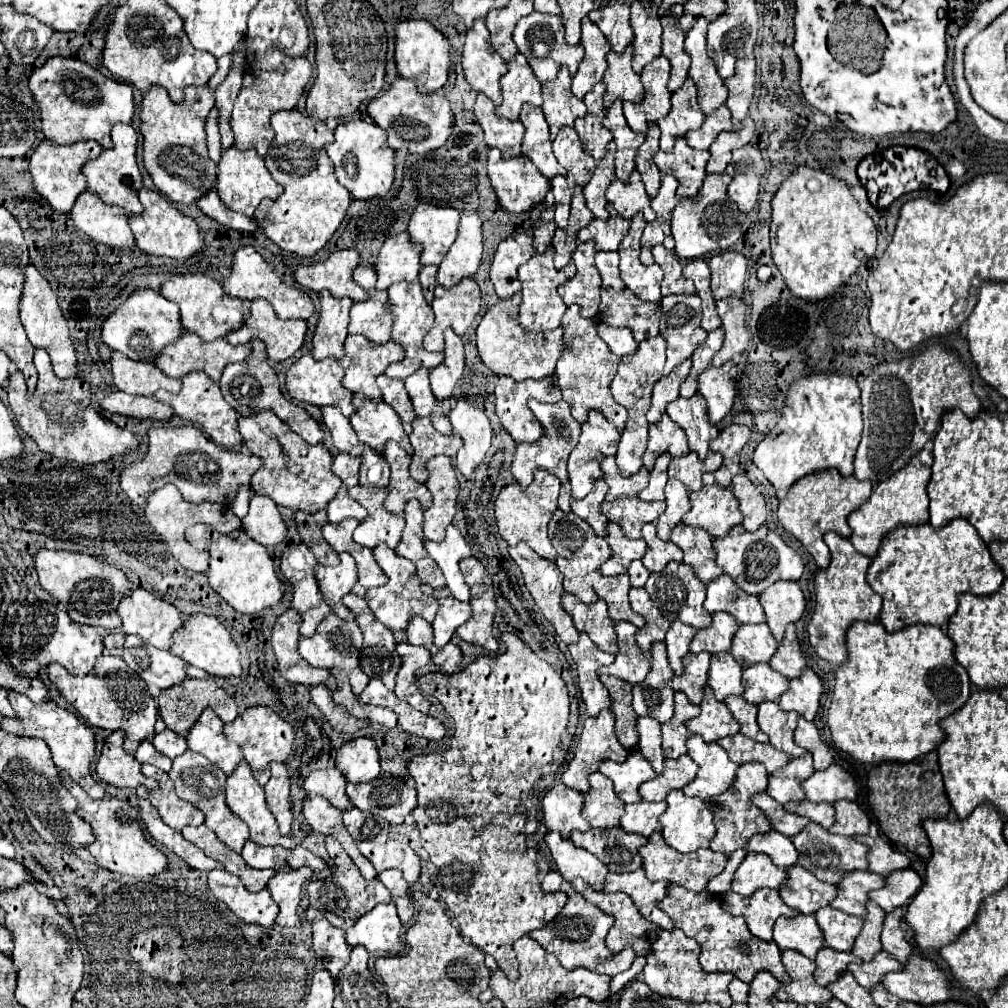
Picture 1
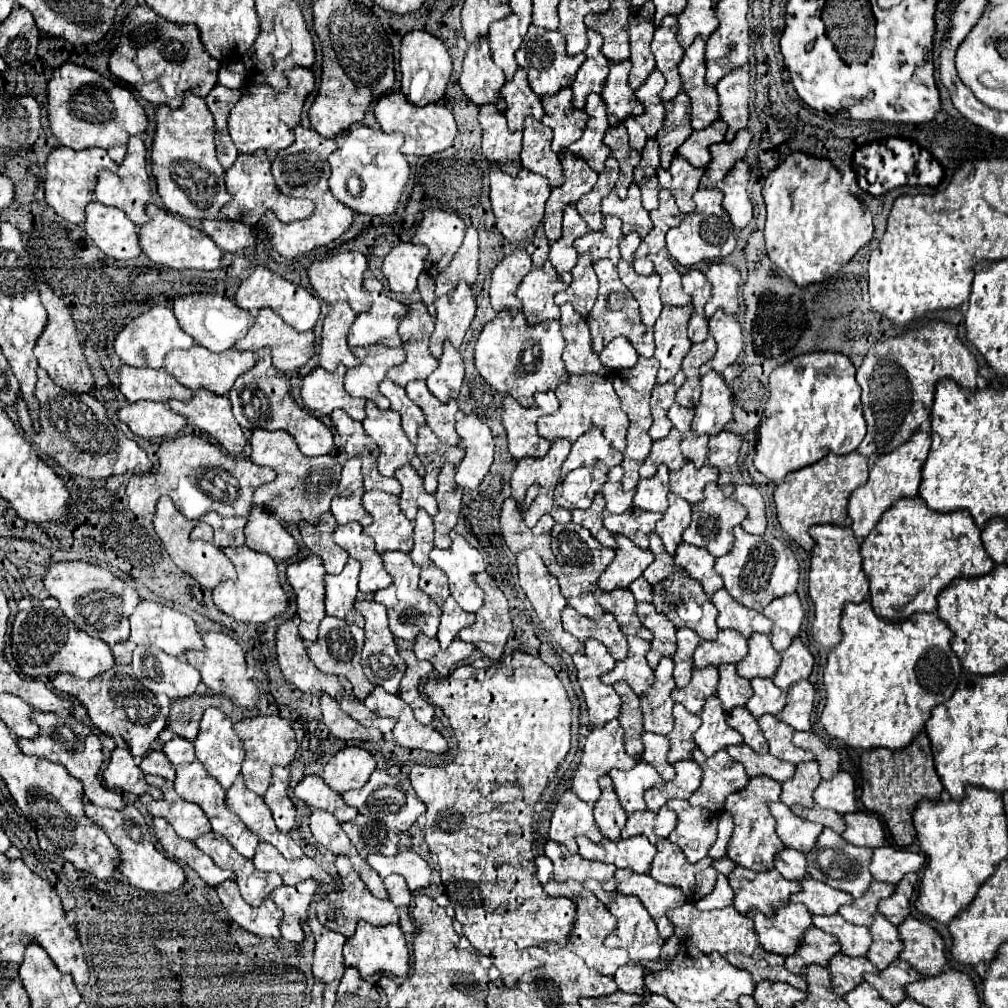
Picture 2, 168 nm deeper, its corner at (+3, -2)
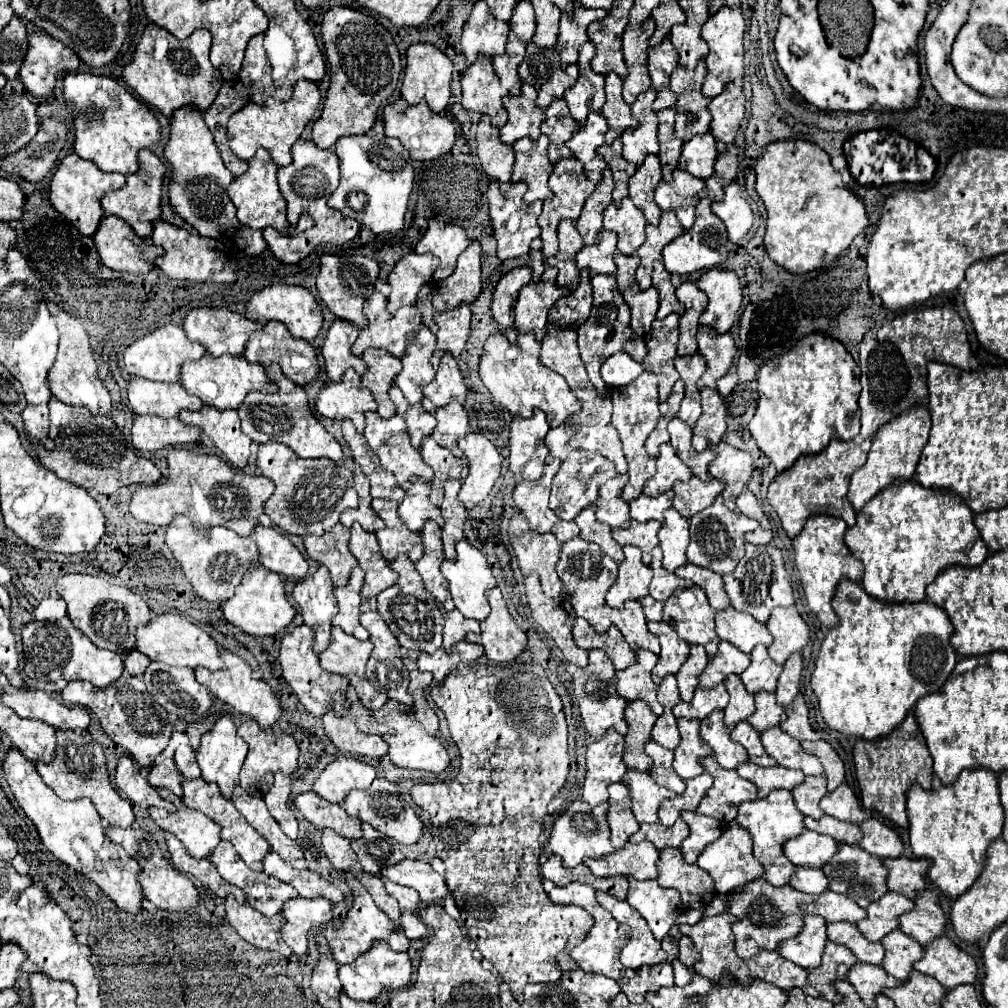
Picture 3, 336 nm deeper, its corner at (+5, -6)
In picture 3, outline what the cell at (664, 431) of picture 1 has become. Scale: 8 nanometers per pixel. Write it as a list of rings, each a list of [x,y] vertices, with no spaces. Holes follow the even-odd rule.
[[[660,445],[660,459],[658,459],[658,471],[652,479],[646,481],[644,485],[644,495],[658,495],[664,493],[668,489],[672,489],[672,485],[676,481],[688,481],[692,477],[692,473],[688,471],[688,467],[678,459],[676,451],[672,451],[672,445]]]

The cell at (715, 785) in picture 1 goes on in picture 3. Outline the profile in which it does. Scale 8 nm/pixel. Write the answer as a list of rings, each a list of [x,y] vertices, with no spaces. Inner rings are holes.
[[[704,757],[702,763],[704,769],[714,777],[714,785],[708,789],[696,811],[722,823],[734,821],[738,815],[738,805],[756,799],[756,785],[742,779],[736,771],[722,769],[714,757]]]

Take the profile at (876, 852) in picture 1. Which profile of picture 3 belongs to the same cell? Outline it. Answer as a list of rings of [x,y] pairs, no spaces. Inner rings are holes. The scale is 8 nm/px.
[[[884,859],[884,867],[888,869],[888,889],[902,893],[908,899],[914,899],[926,885],[926,871],[930,863],[926,859]]]

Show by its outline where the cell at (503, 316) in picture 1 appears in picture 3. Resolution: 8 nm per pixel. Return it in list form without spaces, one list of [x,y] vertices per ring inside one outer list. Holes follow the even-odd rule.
[[[494,333],[486,339],[484,353],[480,357],[480,379],[484,381],[492,397],[512,415],[530,417],[530,411],[538,407],[546,413],[550,427],[558,427],[568,415],[580,411],[580,401],[570,391],[564,377],[544,367],[538,355],[540,343],[533,333],[518,333],[516,343],[513,344],[502,333]]]

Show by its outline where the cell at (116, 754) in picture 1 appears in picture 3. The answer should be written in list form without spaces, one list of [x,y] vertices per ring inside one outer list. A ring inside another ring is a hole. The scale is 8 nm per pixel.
[[[124,755],[118,761],[116,785],[122,791],[122,795],[126,795],[126,799],[130,799],[134,805],[140,805],[140,807],[156,807],[156,805],[162,807],[164,805],[158,791],[142,777],[140,767],[128,755]]]

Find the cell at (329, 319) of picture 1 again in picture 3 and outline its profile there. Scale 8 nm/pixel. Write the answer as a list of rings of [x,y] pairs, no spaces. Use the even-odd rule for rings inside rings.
[[[344,319],[332,321],[322,347],[326,373],[332,381],[340,381],[348,369],[354,369],[358,375],[364,375],[366,363],[362,361],[362,357],[354,357],[350,353],[350,347],[356,341],[356,337],[358,337],[358,329],[352,323]]]

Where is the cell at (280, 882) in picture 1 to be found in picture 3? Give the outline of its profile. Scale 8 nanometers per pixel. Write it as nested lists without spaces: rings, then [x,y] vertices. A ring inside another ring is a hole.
[[[290,899],[284,905],[286,923],[282,927],[282,939],[296,955],[308,953],[308,933],[314,927],[332,921],[332,903],[326,899]]]

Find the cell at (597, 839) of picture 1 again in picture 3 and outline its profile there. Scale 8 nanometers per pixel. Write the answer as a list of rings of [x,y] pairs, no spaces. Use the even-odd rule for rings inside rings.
[[[642,841],[638,845],[626,843],[624,849],[618,849],[598,859],[586,859],[584,863],[598,877],[622,875],[622,877],[634,877],[642,881],[642,879],[656,879],[658,857],[660,857],[658,849],[652,843]]]

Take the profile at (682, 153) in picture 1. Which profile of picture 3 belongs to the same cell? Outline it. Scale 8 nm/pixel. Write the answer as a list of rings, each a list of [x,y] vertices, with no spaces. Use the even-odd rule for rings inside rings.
[[[676,169],[672,183],[662,181],[654,193],[656,203],[662,211],[672,211],[680,219],[684,229],[694,225],[694,207],[698,203],[698,193],[704,189],[704,181],[690,175],[688,171]]]

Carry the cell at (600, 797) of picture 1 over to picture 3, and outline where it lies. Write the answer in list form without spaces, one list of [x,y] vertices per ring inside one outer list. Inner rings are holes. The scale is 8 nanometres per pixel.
[[[614,783],[608,787],[610,791],[610,809],[608,809],[608,823],[612,831],[612,845],[616,849],[624,847],[628,837],[638,831],[638,823],[632,815],[632,799],[628,799],[628,785]]]

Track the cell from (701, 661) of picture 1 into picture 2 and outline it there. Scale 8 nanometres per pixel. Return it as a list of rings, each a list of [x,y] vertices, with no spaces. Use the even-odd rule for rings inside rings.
[[[694,667],[692,671],[692,679],[686,687],[676,687],[672,691],[672,699],[676,703],[682,703],[690,713],[700,713],[704,701],[716,693],[716,685],[718,685],[718,669],[716,667],[704,667],[698,669]]]

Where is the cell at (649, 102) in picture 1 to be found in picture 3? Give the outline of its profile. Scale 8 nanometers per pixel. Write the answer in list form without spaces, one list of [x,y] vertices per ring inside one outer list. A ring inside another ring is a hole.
[[[648,89],[642,93],[634,105],[632,105],[632,119],[638,121],[634,129],[626,129],[622,135],[624,151],[622,157],[634,165],[642,165],[648,155],[658,155],[658,139],[656,139],[656,127],[658,119],[652,111],[652,103],[656,101],[656,91]]]

